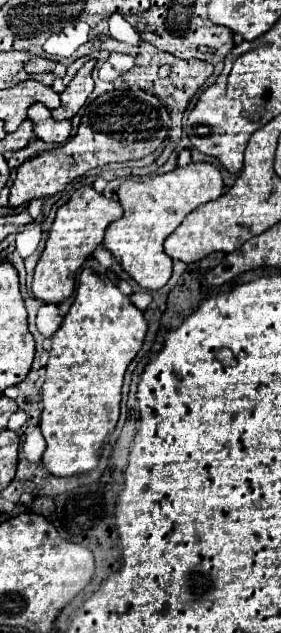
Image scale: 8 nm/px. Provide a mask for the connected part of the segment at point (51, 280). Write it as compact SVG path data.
M92 187L78 189L70 197L70 201L64 203L56 213L56 219L52 223L52 229L46 241L46 249L42 251L42 257L34 271L34 281L32 281L34 297L40 299L42 303L54 303L54 305L68 299L74 291L76 275L82 263L102 243L106 227L120 217L122 217L122 207L118 201L106 199L102 193L96 193Z

